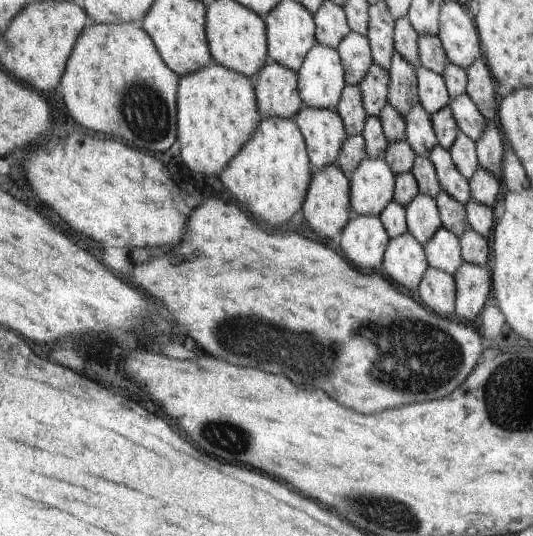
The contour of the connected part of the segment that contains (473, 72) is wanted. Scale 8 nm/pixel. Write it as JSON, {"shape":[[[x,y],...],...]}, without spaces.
{"shape":[[[483,58],[475,59],[466,70],[466,95],[473,101],[477,110],[487,122],[495,118],[495,96],[493,96],[493,80],[489,76]]]}

